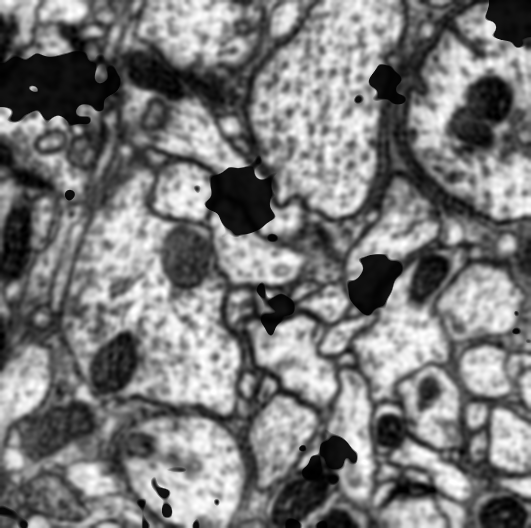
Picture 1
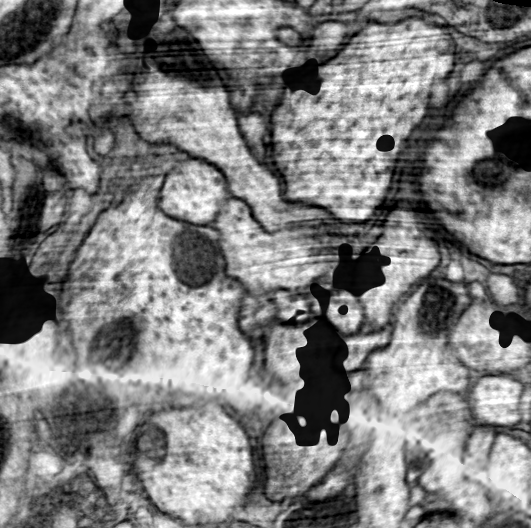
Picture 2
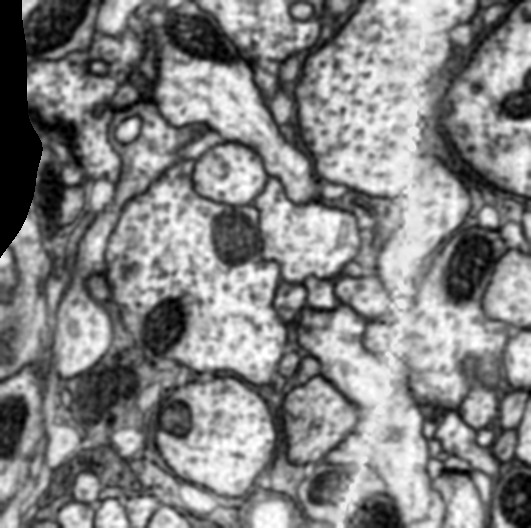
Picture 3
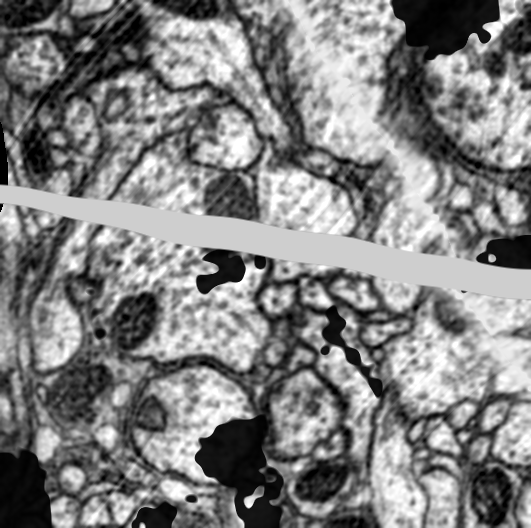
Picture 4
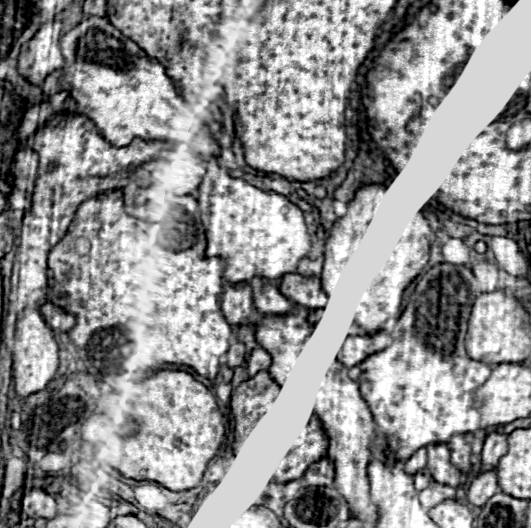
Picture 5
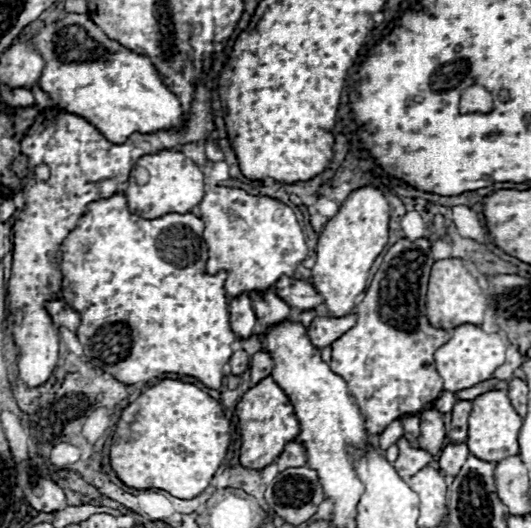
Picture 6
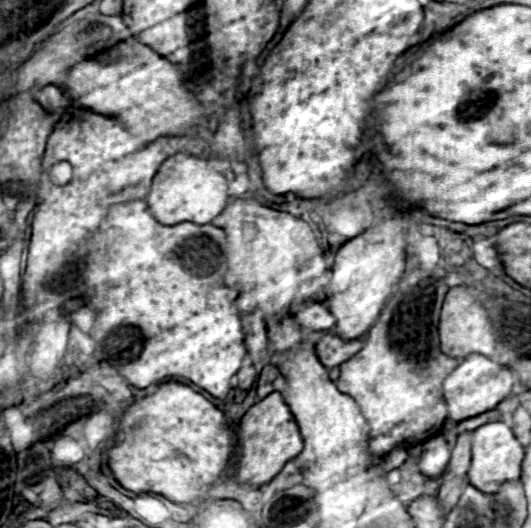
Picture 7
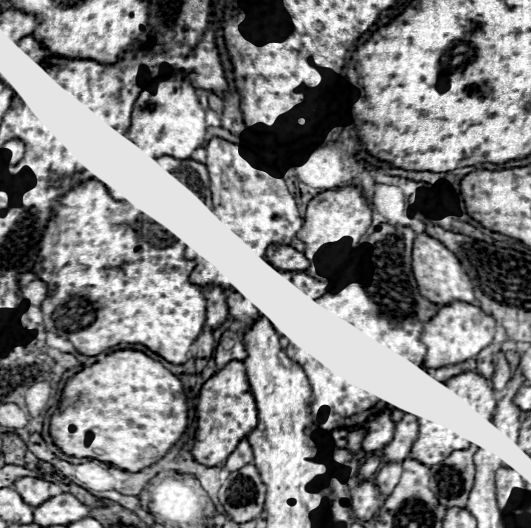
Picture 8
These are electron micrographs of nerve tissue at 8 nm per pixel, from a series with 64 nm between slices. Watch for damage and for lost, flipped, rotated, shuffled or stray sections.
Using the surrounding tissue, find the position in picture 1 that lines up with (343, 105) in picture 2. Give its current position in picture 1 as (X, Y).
(311, 83)

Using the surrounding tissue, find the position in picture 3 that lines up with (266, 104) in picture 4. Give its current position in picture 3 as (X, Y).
(276, 144)

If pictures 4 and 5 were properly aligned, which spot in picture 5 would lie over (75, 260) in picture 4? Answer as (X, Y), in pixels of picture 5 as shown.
(35, 287)

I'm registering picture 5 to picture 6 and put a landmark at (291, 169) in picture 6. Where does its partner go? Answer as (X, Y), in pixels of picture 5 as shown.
(299, 164)

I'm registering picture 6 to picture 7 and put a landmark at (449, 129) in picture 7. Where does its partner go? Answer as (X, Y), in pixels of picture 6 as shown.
(422, 102)

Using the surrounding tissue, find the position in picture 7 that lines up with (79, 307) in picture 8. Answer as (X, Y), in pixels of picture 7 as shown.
(130, 335)

